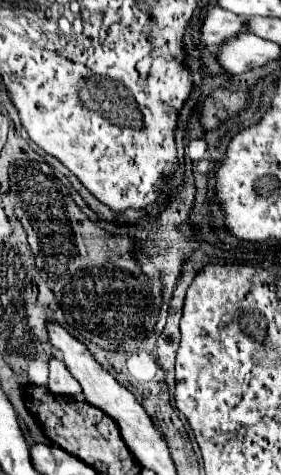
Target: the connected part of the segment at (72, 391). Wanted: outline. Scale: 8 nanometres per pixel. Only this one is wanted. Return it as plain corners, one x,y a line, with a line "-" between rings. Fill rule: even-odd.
51,359
49,361
49,383
47,383
49,391
53,391
55,395
79,395
81,393
81,385
73,379
73,375
69,375
69,369
65,367
65,363
61,359

